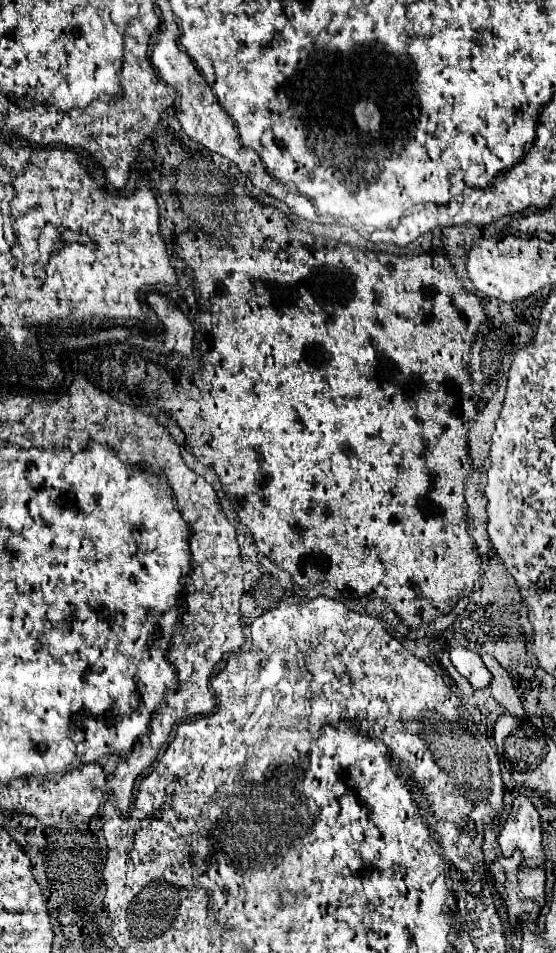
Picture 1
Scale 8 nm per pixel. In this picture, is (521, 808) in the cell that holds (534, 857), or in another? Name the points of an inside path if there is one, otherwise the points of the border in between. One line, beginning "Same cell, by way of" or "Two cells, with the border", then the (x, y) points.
Same cell, by way of (527, 833)

